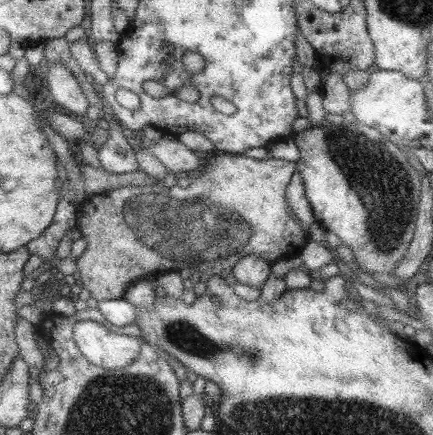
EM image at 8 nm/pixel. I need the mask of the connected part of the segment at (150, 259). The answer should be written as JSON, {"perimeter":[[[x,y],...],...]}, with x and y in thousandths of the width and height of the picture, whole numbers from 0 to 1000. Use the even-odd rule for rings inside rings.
{"perimeter":[[[497,349],[497,354],[469,354],[469,382],[450,398],[443,398],[443,414],[436,428],[400,428],[381,432],[367,425],[353,428],[279,428],[263,437],[238,441],[236,446],[217,444],[203,451],[178,474],[178,497],[173,497],[173,515],[182,529],[185,543],[201,554],[196,577],[187,589],[173,593],[178,625],[182,628],[189,648],[189,662],[206,669],[206,680],[222,692],[238,687],[261,690],[279,687],[293,657],[305,655],[312,646],[323,644],[323,634],[363,634],[376,623],[413,623],[423,616],[450,616],[460,632],[457,646],[448,653],[448,671],[460,678],[469,676],[478,660],[473,648],[483,634],[508,634],[520,639],[533,630],[533,618],[543,614],[547,598],[589,584],[596,593],[614,600],[621,607],[640,600],[667,598],[679,589],[693,589],[693,582],[711,554],[711,533],[702,520],[693,515],[672,487],[672,476],[663,467],[658,437],[663,423],[672,416],[674,402],[681,395],[684,372],[663,372],[663,368],[637,368],[621,361],[614,368],[587,368],[564,356],[538,356],[529,352]]]}

